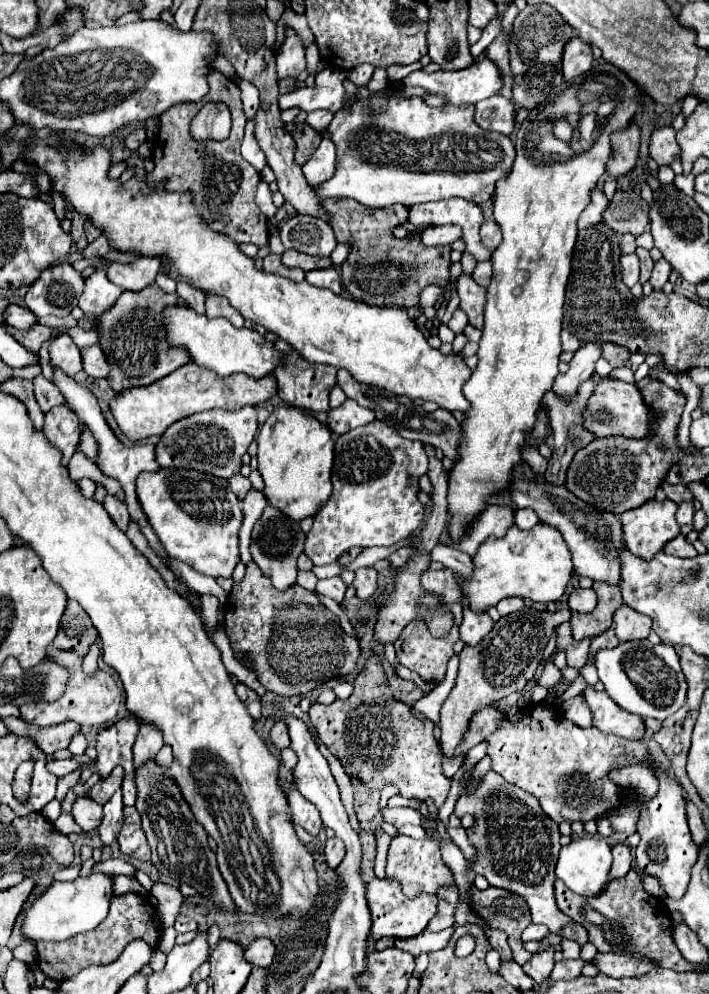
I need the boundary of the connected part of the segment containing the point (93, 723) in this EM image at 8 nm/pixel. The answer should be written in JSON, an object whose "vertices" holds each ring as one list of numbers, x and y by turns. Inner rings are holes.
{"vertices":[[51,649,47,653,47,659,55,661,57,665,63,665,69,671,67,689,53,703,37,701,37,703,21,705,19,713,25,723,37,725,37,727,51,727,51,725,59,725,65,721,75,721,75,723,87,725,87,727,101,727,101,725,109,723,111,719,115,719,115,715,119,711,119,703,121,703,121,691,109,673,97,671,93,677,85,677,85,673,81,669,83,657,79,653,71,653,71,651,63,651,63,649]]}

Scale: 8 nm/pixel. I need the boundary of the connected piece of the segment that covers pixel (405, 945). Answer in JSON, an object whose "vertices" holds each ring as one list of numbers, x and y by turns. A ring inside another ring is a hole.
{"vertices":[[449,927,449,929,443,929,441,933,431,933,431,931,423,931,421,935,417,935,415,939,401,939,401,941,395,941,395,947,403,949,403,951,409,951,413,953,415,957,419,953,431,953,431,951,439,951,441,947,445,947,453,935,453,929,455,927]]}

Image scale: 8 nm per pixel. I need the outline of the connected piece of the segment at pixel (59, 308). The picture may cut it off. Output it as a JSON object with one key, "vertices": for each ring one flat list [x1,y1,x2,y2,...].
{"vertices":[[69,263,47,267,25,295,27,309,37,317,57,315,65,317,77,305,83,293,85,279]]}

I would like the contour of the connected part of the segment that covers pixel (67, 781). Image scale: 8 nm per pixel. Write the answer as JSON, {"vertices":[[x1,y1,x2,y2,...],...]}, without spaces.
{"vertices":[[94,762,81,764,77,771,74,771,73,773,70,773,64,777,59,778,57,782,56,799,61,802,64,799,69,788,73,787,79,781,81,772,85,768,94,767,94,765,95,765]]}

